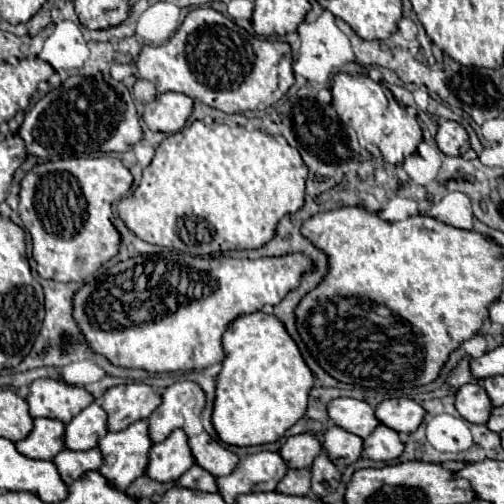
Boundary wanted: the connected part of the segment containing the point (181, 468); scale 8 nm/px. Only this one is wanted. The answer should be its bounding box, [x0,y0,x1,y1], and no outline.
[145,430,195,482]

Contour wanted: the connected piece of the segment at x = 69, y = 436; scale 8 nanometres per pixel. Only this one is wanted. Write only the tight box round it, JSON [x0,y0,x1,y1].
[65,402,107,450]

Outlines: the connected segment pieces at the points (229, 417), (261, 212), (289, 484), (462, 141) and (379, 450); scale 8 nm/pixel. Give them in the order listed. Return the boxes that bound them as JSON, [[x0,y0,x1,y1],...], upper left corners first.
[[213,312,315,446],[117,120,307,256],[277,468,311,496],[435,120,471,156],[363,424,405,462]]

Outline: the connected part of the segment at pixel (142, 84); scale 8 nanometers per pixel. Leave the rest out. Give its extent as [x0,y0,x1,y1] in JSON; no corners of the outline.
[133,80,157,104]

